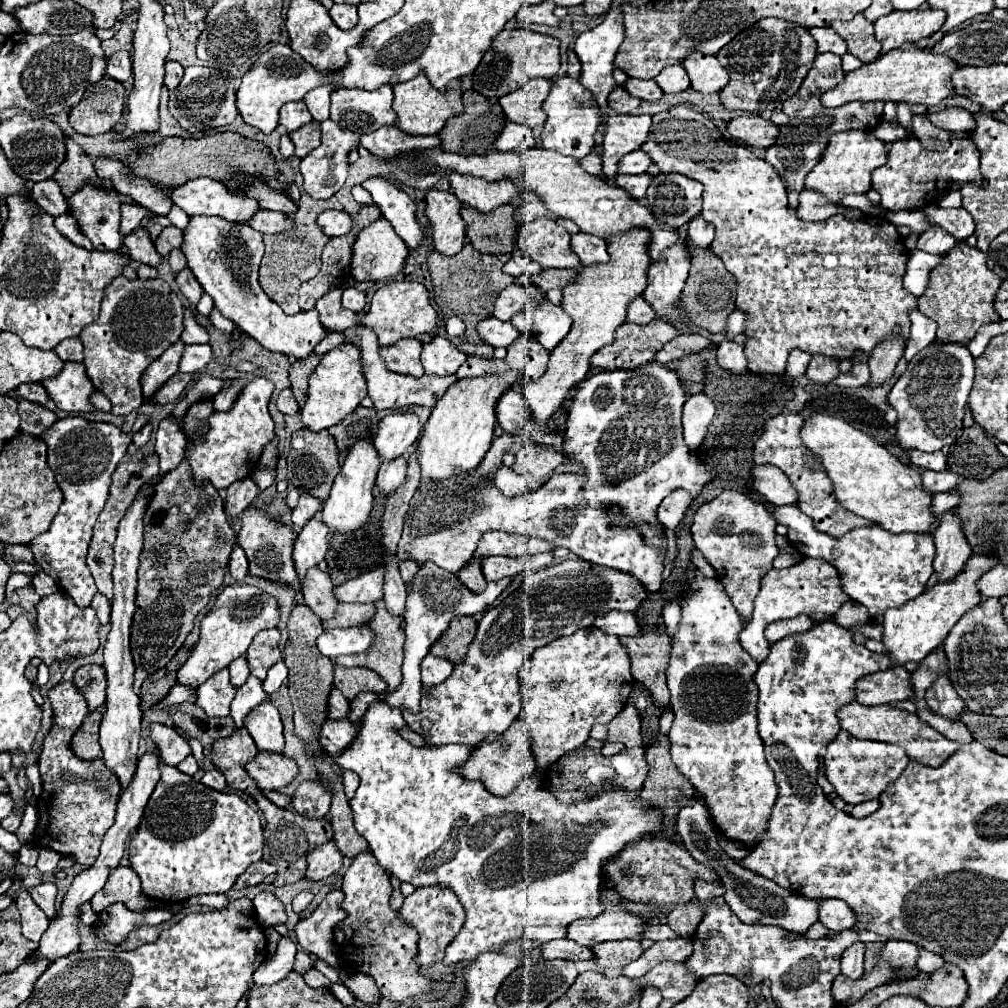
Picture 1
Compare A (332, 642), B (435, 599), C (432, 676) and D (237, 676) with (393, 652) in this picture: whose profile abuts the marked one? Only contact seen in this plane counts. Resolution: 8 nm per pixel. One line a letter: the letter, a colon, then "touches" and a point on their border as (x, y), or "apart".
A: touches (366, 650)
B: touches (403, 657)
C: apart
D: apart

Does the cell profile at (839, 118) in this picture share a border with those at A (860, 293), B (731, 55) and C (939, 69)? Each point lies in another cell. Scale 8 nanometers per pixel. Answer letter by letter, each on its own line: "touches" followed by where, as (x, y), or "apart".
A: touches (782, 181)
B: touches (801, 83)
C: touches (844, 103)

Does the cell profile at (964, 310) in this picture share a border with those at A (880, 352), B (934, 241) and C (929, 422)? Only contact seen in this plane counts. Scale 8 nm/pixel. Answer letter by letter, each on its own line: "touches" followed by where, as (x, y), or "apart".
A: apart
B: touches (949, 249)
C: touches (951, 342)

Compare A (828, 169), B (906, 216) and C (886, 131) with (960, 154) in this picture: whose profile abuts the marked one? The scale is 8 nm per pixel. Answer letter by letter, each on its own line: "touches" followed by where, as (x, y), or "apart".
A: touches (879, 165)
B: touches (904, 209)
C: touches (899, 139)

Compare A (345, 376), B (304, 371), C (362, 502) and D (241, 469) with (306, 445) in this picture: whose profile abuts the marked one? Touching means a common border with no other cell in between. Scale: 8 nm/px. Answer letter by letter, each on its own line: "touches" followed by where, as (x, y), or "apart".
A: touches (315, 431)
B: apart
C: touches (332, 482)
D: apart

